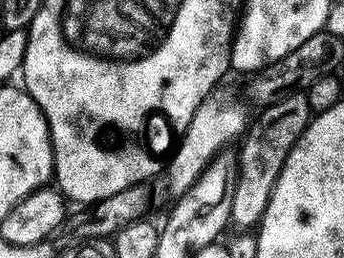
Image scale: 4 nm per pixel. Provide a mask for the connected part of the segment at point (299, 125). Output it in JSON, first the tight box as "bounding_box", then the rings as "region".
{"bounding_box":[229,91,310,226],"region":[[[301,91],[288,93],[285,97],[278,97],[275,104],[260,110],[256,116],[254,121],[252,118],[240,142],[241,158],[239,155],[235,161],[235,180],[231,185],[233,197],[229,209],[234,224],[237,222],[241,225],[256,226],[265,214],[265,209],[269,206],[269,197],[273,194],[273,188],[289,152],[297,148],[305,128],[310,123],[309,98]]]}

